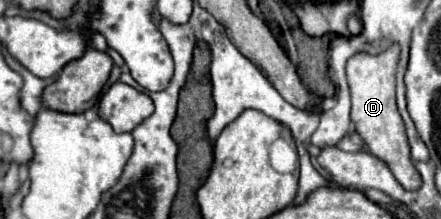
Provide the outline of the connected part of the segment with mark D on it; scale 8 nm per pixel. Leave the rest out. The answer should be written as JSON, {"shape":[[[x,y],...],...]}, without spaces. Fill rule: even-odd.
{"shape":[[[392,44],[388,50],[384,50],[376,56],[368,54],[368,52],[358,52],[348,60],[346,76],[348,76],[348,84],[350,84],[350,94],[352,94],[352,122],[356,124],[356,132],[364,138],[370,152],[388,164],[388,168],[396,176],[396,180],[406,190],[416,190],[416,188],[420,188],[422,178],[410,158],[406,126],[404,126],[404,120],[396,106],[398,58],[400,58],[400,46]]]}

